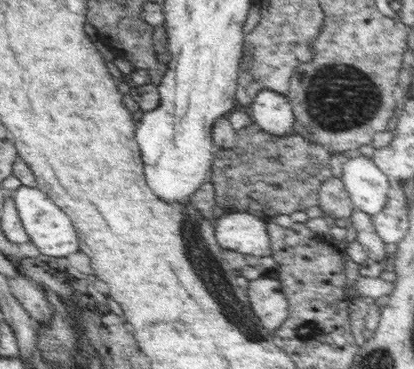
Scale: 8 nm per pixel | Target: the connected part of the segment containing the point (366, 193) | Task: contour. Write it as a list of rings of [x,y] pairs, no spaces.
[[[351,156],[344,163],[341,179],[355,210],[374,215],[386,205],[390,184],[373,159]]]

